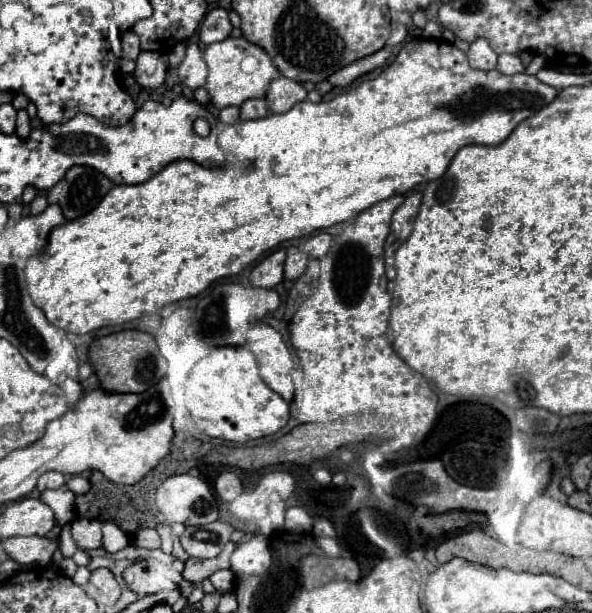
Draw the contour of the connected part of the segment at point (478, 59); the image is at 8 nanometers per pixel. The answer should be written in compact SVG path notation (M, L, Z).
M476 39L470 45L468 59L474 69L496 69L496 65L498 65L498 55L490 47L490 43L484 39Z

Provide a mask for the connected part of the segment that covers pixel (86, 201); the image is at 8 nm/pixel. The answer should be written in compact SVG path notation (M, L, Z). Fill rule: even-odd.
M74 165L66 171L64 179L46 193L46 197L50 203L62 207L66 219L76 219L92 211L110 189L112 181L100 171Z

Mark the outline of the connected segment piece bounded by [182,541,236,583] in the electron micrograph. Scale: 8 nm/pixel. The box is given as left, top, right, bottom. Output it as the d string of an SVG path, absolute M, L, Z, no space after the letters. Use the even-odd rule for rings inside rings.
M228 543L222 553L218 557L212 557L212 559L188 559L186 561L186 569L184 569L184 577L188 581L194 581L194 583L200 583L204 581L206 577L210 577L214 571L218 569L230 569L230 555L232 551L236 549L236 543Z

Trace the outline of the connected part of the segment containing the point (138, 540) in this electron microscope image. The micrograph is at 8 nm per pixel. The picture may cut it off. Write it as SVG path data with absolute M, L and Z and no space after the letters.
M144 527L144 529L138 529L130 537L130 543L136 547L144 547L144 549L158 549L160 547L160 535L156 533L156 529Z

